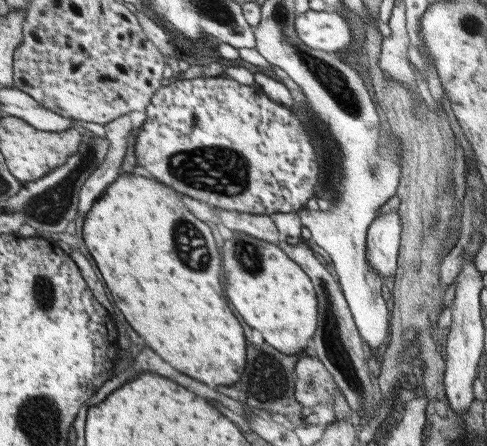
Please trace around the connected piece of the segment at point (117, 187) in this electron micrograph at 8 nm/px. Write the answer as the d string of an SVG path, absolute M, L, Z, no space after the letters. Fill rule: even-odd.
M122 172L85 216L82 238L89 246L91 256L97 260L95 264L113 294L113 302L123 310L127 322L139 332L141 338L145 338L145 342L159 356L163 356L179 372L189 374L191 378L201 380L209 386L231 386L241 378L245 364L245 342L241 324L233 314L227 296L223 296L225 292L221 286L219 246L211 228L199 218L195 218L189 208L183 206L173 188L167 188L155 178ZM187 246L195 246L197 254L203 252L199 266L191 266L185 260L185 256L191 254Z

